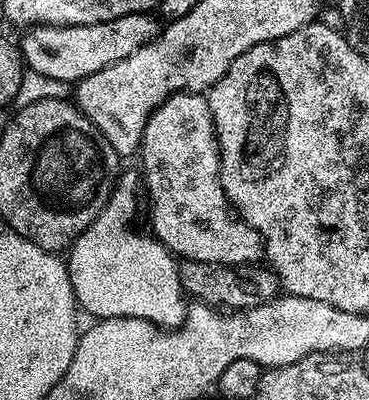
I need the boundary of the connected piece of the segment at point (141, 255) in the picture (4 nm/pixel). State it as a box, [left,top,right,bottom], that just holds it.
[66,168,188,327]

